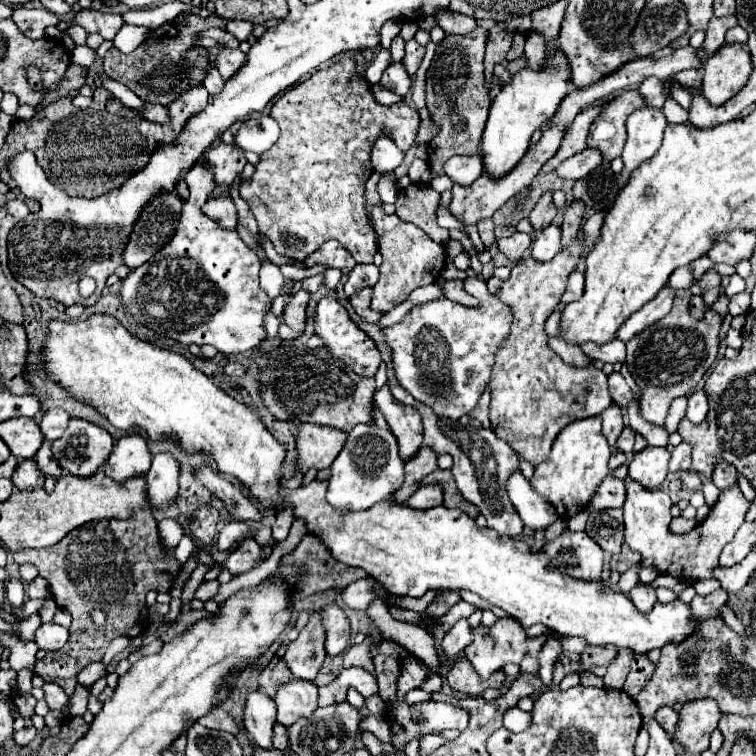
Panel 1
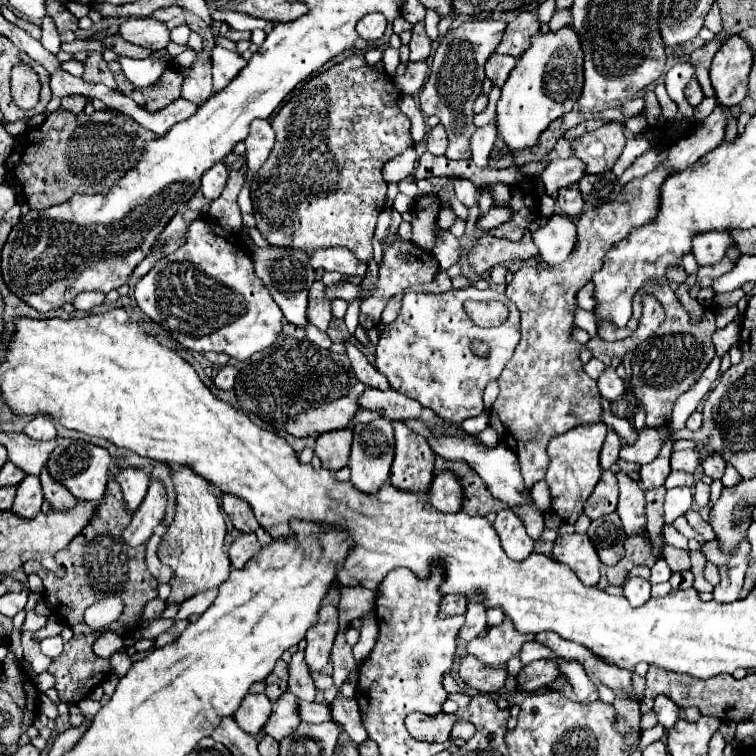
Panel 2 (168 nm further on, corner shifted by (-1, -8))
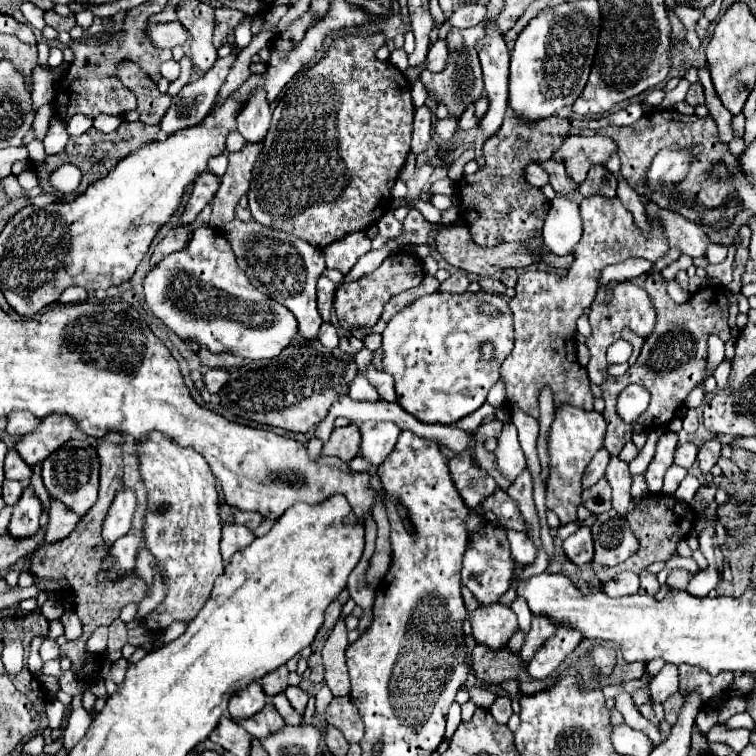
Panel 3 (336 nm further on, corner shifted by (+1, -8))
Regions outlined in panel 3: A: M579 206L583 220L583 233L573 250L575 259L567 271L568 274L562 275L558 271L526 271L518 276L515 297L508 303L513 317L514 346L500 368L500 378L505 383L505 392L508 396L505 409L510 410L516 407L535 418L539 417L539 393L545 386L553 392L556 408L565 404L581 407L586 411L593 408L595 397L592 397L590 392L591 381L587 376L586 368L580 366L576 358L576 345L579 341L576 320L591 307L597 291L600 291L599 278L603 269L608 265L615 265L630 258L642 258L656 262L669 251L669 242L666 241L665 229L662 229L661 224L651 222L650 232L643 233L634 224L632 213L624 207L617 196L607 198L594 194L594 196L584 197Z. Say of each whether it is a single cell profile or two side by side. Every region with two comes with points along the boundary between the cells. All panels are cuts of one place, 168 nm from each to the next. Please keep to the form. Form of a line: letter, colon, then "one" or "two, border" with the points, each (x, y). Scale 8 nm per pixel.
A: one

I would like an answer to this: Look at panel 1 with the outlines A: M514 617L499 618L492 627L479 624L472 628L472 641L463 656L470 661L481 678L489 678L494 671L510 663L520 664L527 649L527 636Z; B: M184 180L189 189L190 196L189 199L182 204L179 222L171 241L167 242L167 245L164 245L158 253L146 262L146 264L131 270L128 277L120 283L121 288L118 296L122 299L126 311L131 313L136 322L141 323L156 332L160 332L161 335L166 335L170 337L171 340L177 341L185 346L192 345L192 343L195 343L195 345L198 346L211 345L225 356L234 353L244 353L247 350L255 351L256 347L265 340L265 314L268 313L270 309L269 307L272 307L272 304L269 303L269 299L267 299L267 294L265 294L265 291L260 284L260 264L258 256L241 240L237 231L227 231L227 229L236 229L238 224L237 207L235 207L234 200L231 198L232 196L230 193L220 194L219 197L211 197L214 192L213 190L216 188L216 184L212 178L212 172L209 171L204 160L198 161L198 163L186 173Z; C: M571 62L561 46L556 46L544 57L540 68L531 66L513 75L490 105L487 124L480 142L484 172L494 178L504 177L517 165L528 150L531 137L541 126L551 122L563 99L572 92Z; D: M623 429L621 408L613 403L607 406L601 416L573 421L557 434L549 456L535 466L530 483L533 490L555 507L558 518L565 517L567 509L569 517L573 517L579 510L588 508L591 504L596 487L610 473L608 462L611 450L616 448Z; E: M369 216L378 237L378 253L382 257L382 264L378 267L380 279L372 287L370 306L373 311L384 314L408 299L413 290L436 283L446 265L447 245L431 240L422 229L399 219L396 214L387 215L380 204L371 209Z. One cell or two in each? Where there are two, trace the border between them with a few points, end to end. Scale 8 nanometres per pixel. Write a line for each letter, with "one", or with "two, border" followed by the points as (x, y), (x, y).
A: one
B: two, border (211, 197), (201, 209), (222, 228), (226, 229)
C: one
D: two, border (601, 416), (603, 436), (612, 447)
E: one

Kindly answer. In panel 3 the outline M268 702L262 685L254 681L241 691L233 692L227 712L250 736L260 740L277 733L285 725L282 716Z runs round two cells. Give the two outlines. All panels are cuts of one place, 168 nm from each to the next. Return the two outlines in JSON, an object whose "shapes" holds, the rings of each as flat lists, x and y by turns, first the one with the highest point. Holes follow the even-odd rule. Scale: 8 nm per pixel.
{"shapes":[[[254,681,239,692,233,692,228,704,228,715,233,720,247,719,255,716,269,702,259,681]],[[269,703,262,710,258,711,255,716,235,720,235,723,239,723,248,731,250,736,259,740,272,735,272,733,277,733,285,725,282,716]]]}

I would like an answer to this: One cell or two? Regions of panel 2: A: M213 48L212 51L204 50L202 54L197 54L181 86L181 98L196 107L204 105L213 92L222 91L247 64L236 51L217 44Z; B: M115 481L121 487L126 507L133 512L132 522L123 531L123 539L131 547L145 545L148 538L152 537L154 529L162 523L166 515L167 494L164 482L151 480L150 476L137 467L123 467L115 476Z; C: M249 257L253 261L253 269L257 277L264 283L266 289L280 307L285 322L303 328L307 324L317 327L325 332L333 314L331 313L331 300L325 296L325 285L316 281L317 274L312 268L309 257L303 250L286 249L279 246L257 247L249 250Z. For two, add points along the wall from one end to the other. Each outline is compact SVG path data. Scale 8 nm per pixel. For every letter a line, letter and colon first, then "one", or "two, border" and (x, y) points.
A: two, border (211, 51), (210, 70), (213, 91)
B: two, border (151, 480), (143, 499), (132, 511)
C: two, border (315, 279), (307, 291), (307, 323)

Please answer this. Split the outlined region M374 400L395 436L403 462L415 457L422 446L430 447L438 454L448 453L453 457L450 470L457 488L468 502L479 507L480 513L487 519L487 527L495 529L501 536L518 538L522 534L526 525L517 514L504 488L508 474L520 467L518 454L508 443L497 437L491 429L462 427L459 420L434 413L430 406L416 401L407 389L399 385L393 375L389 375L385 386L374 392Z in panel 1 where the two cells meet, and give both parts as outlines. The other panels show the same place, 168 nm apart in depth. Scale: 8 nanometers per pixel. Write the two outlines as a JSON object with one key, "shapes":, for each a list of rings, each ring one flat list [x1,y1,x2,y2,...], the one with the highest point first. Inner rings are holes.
{"shapes":[[[389,375,386,385,397,401,410,405,417,409,424,428,423,446,434,449,438,454,449,454,453,457,453,466,450,470,456,481,457,488,462,496,477,505,480,513,487,519,487,527,495,529,501,536,518,538,526,525,517,514,515,506,511,503,504,482,507,482,508,474,519,468,518,454,508,443,495,435,491,429,474,429,473,427,462,427,459,420,442,417,425,403,416,401,411,393,404,389,393,375]],[[386,384,374,392,374,400,395,436,401,460,409,461,423,446,424,428,419,412,415,407,397,401]]]}

